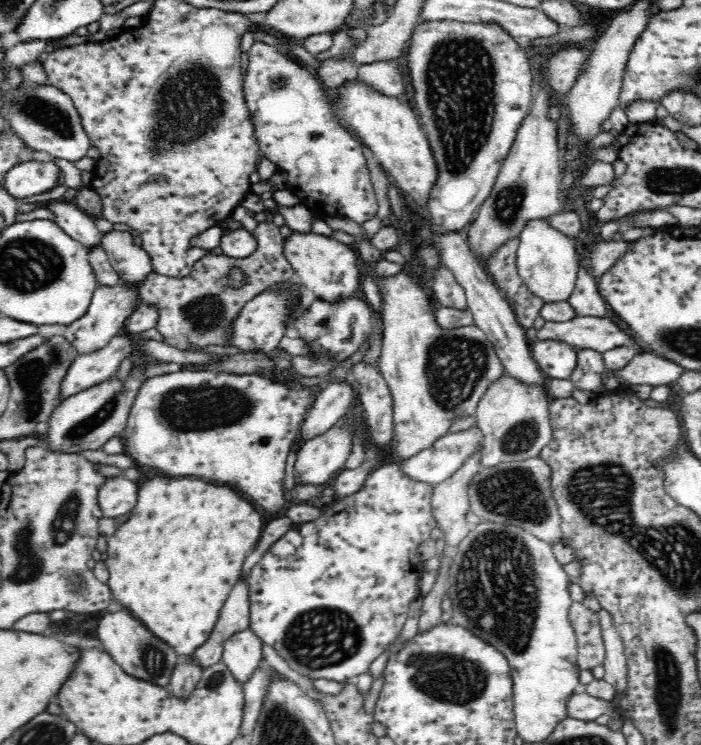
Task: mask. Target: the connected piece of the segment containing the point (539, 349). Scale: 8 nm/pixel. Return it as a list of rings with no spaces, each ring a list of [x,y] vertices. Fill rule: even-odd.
[[[562,340],[530,342],[533,360],[546,378],[572,380],[578,368],[577,350]]]

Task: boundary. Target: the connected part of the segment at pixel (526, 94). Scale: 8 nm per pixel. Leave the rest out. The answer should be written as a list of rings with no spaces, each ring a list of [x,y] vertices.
[[[420,21],[414,24],[414,30],[410,34],[408,47],[406,47],[404,58],[404,66],[408,70],[408,78],[414,90],[414,104],[418,109],[418,120],[422,122],[421,127],[426,133],[430,149],[432,150],[434,161],[436,161],[436,169],[438,169],[438,176],[430,188],[428,194],[428,212],[430,212],[431,230],[435,232],[459,232],[464,234],[466,224],[472,221],[476,216],[476,212],[481,204],[490,196],[494,188],[498,173],[500,172],[502,163],[506,156],[508,156],[510,148],[514,142],[515,134],[518,126],[530,109],[530,102],[532,102],[532,74],[530,73],[530,64],[528,57],[526,57],[525,49],[523,48],[523,41],[516,40],[510,36],[508,32],[500,26],[500,23],[492,22],[461,22],[461,21]]]

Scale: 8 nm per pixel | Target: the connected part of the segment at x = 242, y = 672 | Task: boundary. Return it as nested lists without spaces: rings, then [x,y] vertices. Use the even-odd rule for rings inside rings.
[[[244,630],[232,635],[224,644],[221,661],[242,688],[251,679],[254,671],[264,664],[262,643],[263,640],[252,631]]]

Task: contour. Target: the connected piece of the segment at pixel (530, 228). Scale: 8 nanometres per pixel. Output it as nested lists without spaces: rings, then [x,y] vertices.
[[[549,219],[528,220],[518,234],[519,246],[515,263],[524,284],[545,303],[567,300],[574,292],[580,257],[576,253],[574,238],[554,228]]]

